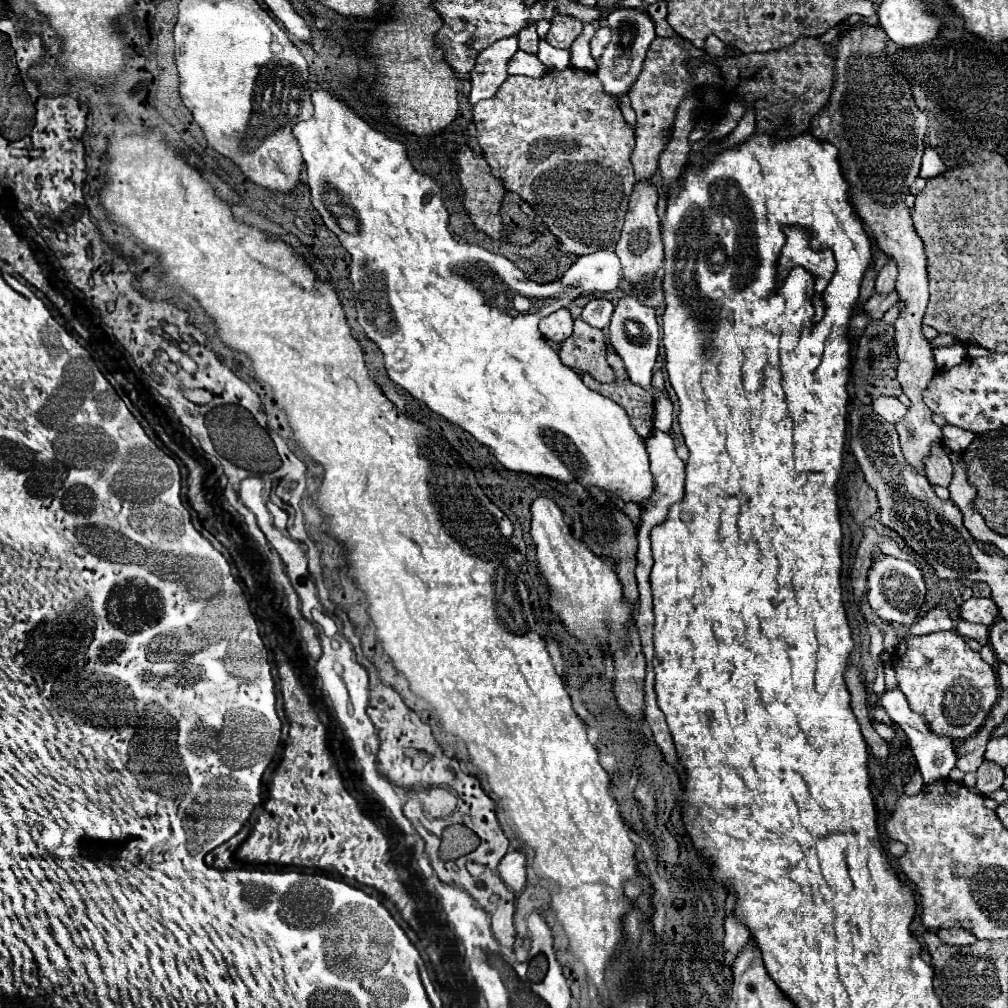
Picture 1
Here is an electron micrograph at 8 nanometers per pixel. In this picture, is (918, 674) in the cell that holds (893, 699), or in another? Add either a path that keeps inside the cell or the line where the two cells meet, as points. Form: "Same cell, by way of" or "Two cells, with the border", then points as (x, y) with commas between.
Two cells, with the border (899, 689), (907, 696), (908, 704), (914, 712), (925, 714), (928, 724), (931, 725), (931, 729), (937, 735), (951, 736), (959, 743)

